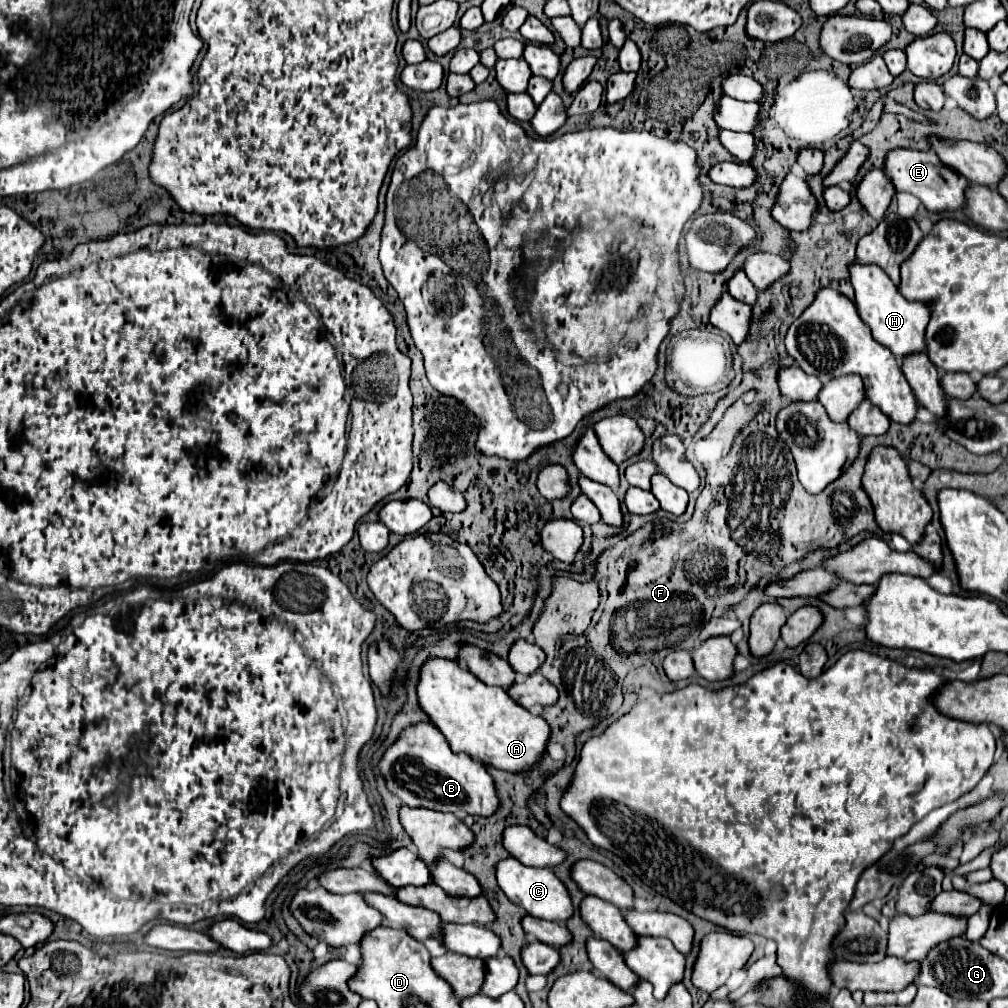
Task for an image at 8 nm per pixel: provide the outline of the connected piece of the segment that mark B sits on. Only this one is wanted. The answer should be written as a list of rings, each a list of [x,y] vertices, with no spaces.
[[[420,722],[412,728],[406,728],[394,746],[384,754],[380,762],[380,770],[388,782],[388,790],[392,790],[406,806],[424,806],[438,812],[452,812],[458,818],[468,814],[472,816],[492,816],[500,808],[500,798],[496,792],[496,782],[488,774],[486,766],[480,760],[470,758],[468,754],[454,754],[450,750],[448,740],[440,734],[440,730],[430,722]]]

